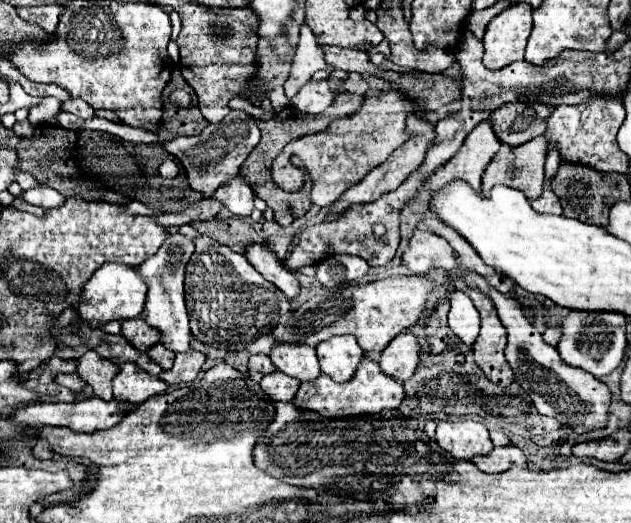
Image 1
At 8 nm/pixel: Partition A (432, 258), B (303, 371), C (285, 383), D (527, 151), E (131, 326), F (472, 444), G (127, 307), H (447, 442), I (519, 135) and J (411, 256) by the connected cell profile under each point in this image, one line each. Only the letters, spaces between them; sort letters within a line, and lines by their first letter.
A J
B
C
D
E
F H
G
I

